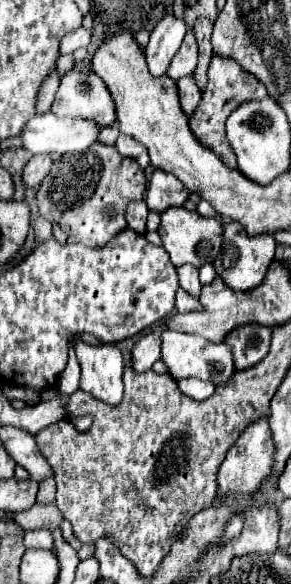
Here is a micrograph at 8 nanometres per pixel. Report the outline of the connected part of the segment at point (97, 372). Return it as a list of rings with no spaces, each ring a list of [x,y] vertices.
[[[78,342],[76,356],[82,368],[80,390],[92,394],[96,400],[108,406],[120,404],[124,394],[124,360],[120,350],[116,346],[90,346]]]

